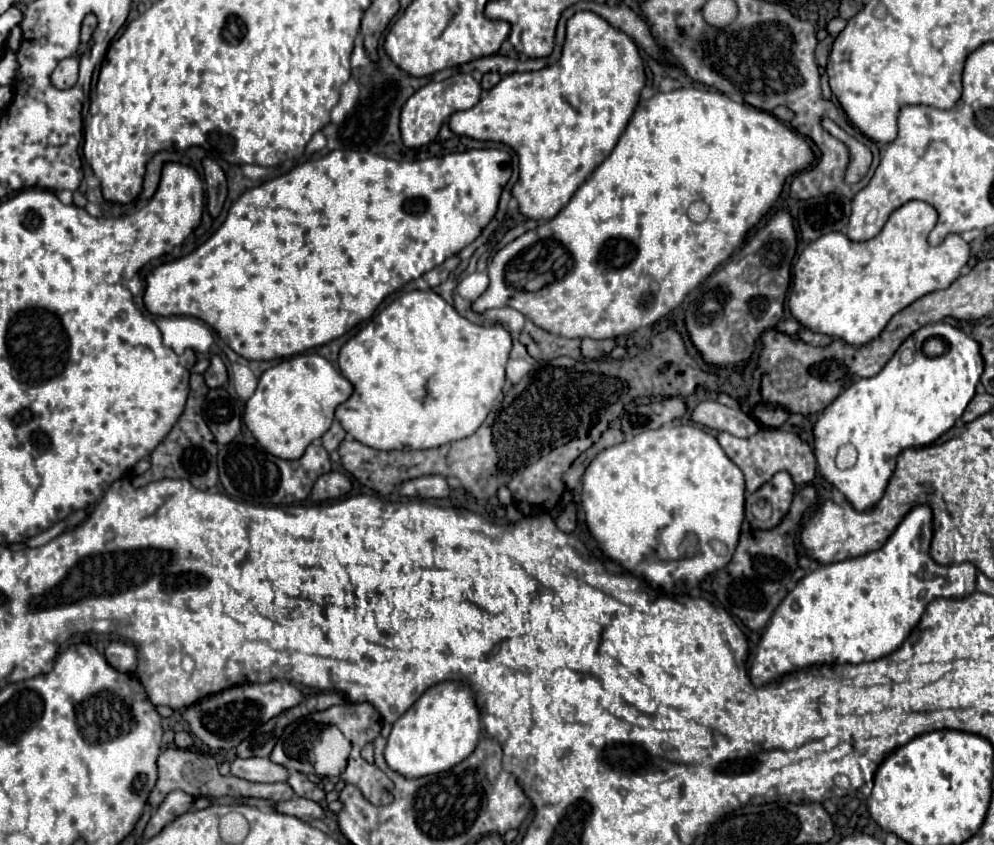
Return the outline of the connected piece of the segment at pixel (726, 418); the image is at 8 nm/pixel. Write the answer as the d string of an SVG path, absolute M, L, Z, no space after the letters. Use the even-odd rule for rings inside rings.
M701 401L693 409L691 419L709 429L727 431L735 437L751 437L759 431L759 423L753 417L743 411L725 407L719 401Z

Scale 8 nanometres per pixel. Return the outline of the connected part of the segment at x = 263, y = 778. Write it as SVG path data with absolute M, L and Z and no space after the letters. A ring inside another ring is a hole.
M249 757L249 759L235 759L231 763L231 775L245 779L245 781L257 781L257 783L275 783L275 781L287 781L287 769L283 765L277 765L269 761L267 757Z

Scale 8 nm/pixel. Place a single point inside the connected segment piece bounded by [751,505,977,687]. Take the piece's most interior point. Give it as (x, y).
(859, 609)

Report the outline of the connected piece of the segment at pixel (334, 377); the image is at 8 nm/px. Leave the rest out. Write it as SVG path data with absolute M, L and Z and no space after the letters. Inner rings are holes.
M303 353L269 367L245 405L243 423L263 449L281 459L297 459L307 445L331 427L335 407L345 403L353 385L321 355Z

